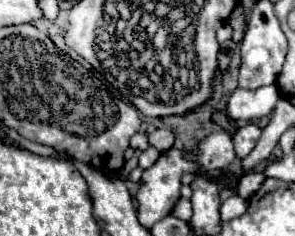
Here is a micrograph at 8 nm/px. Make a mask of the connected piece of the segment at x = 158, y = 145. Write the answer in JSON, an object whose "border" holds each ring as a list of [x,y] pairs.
{"border":[[[155,129],[153,133],[149,133],[149,143],[151,143],[159,153],[163,153],[163,151],[167,151],[167,149],[173,147],[175,135],[173,135],[173,131],[169,131],[169,129]]]}

